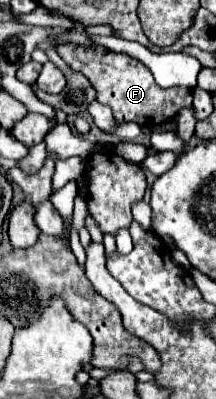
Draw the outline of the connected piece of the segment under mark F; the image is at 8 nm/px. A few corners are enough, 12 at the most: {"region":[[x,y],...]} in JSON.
{"region":[[59,44],[119,124],[155,128],[191,106],[151,70],[99,44]]}

